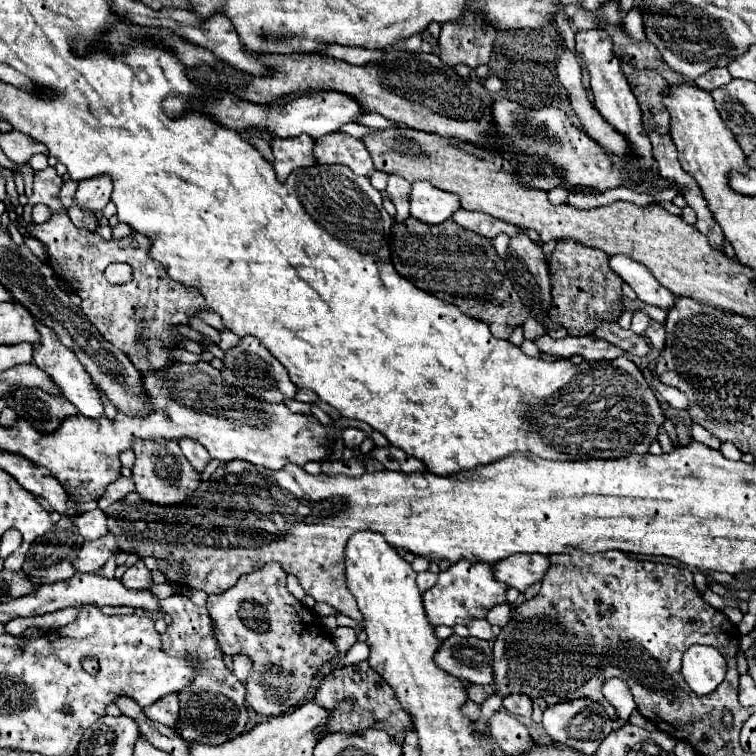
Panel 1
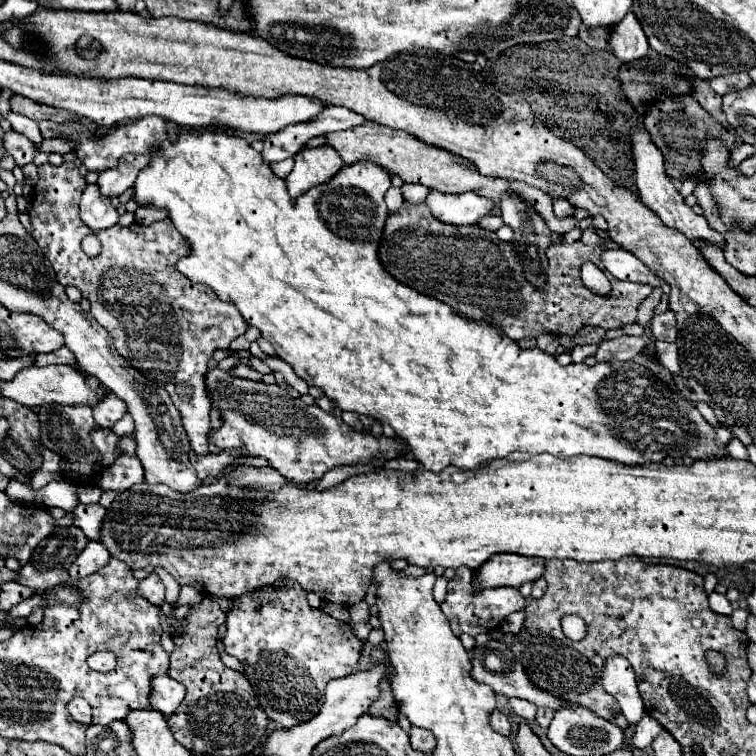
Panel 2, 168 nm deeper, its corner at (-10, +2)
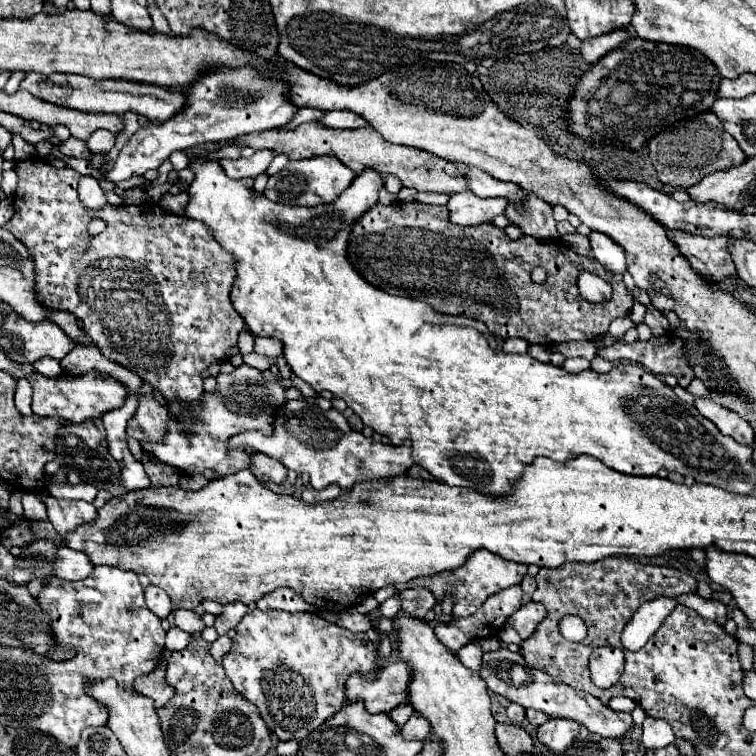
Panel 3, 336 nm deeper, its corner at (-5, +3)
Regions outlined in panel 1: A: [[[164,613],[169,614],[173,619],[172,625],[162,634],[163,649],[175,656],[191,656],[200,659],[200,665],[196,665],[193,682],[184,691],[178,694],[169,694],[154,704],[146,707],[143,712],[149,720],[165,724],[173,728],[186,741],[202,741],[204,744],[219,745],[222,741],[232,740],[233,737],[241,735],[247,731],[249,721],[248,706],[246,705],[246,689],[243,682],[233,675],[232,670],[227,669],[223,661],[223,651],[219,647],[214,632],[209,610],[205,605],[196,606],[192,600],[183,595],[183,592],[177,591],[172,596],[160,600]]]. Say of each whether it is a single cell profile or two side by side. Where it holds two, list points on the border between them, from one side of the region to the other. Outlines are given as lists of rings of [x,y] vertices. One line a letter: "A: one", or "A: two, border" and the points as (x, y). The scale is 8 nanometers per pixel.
A: two, border (178, 695), (179, 708), (176, 729)

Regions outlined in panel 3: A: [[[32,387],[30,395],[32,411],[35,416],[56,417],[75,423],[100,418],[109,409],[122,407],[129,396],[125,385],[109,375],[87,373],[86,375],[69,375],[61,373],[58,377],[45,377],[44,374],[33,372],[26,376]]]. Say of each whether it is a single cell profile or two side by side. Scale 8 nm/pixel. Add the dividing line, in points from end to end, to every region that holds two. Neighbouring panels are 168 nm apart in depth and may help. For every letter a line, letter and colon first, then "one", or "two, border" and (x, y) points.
A: one

